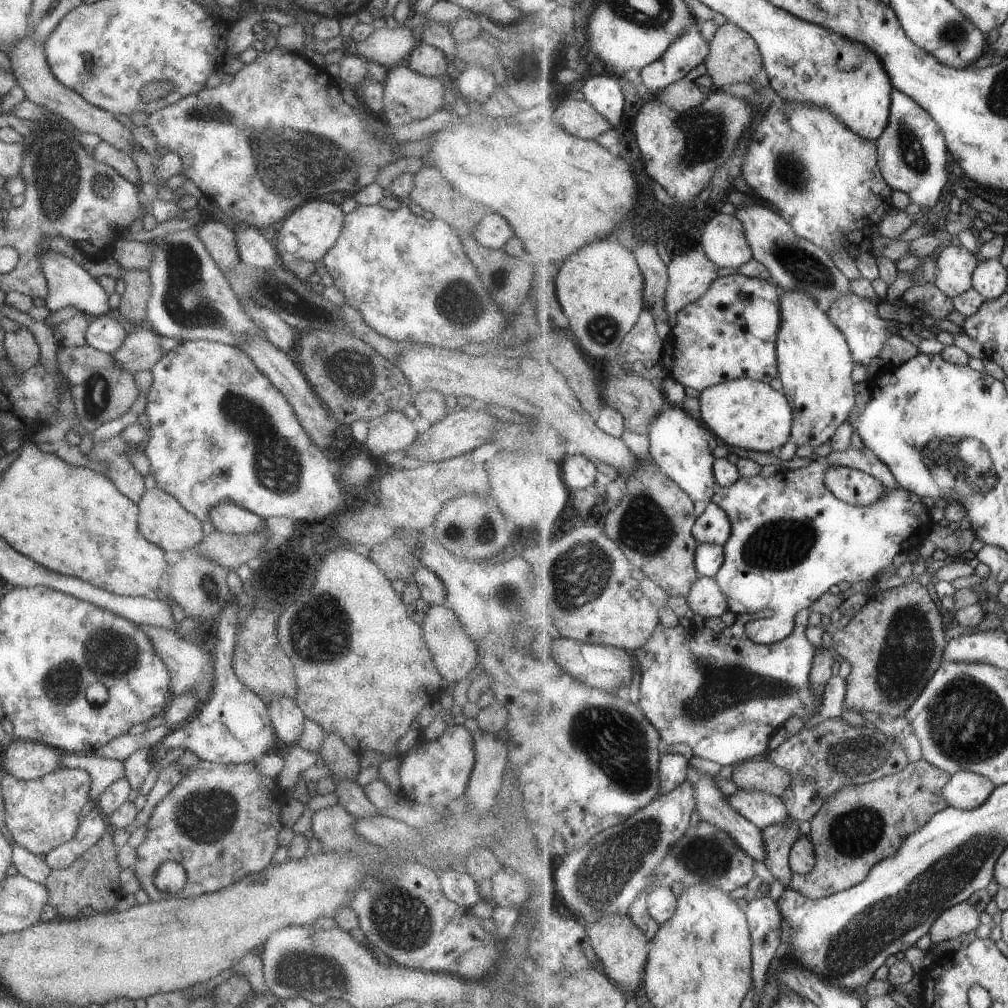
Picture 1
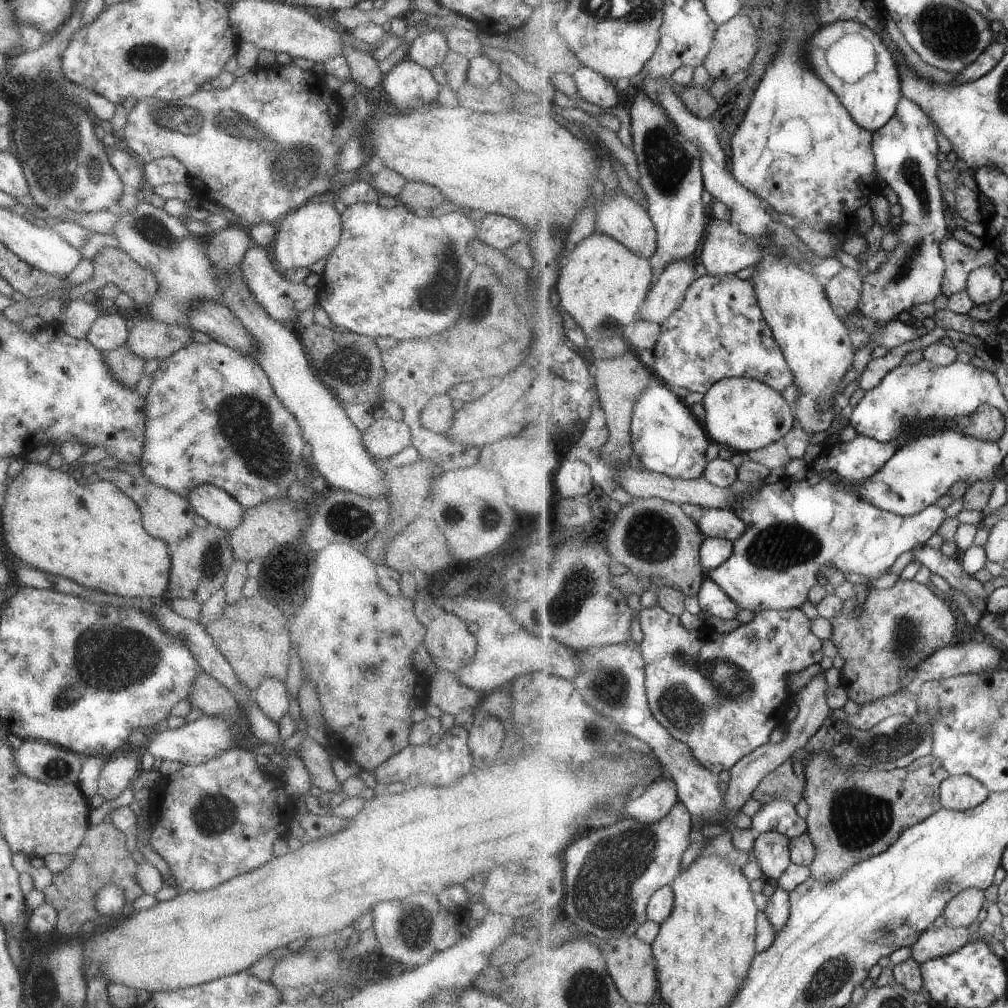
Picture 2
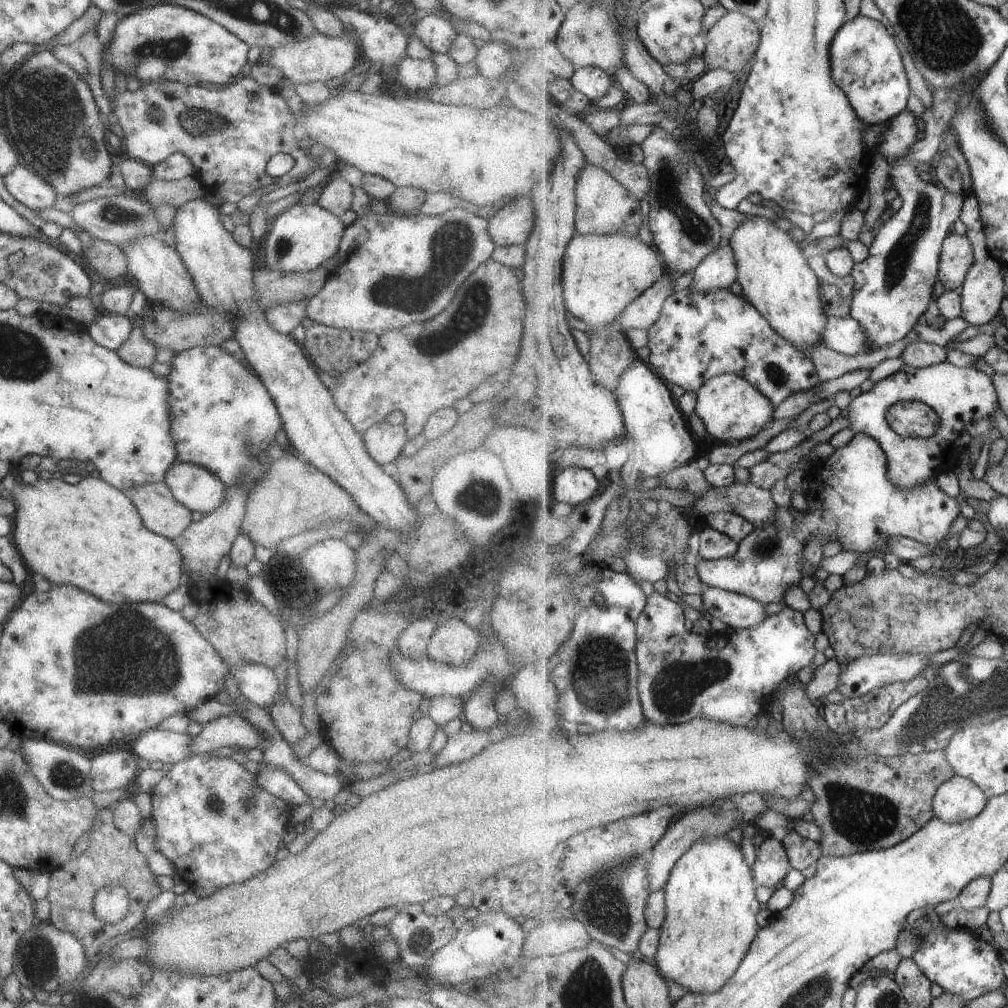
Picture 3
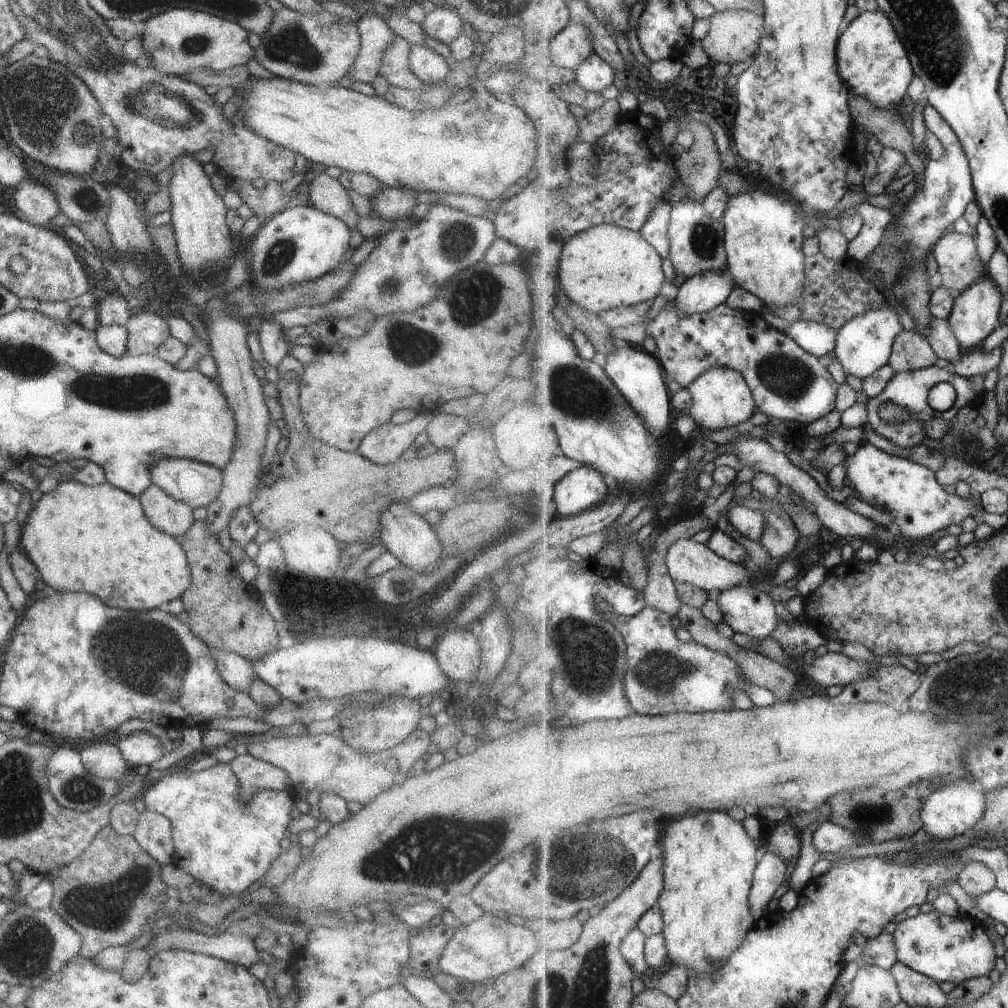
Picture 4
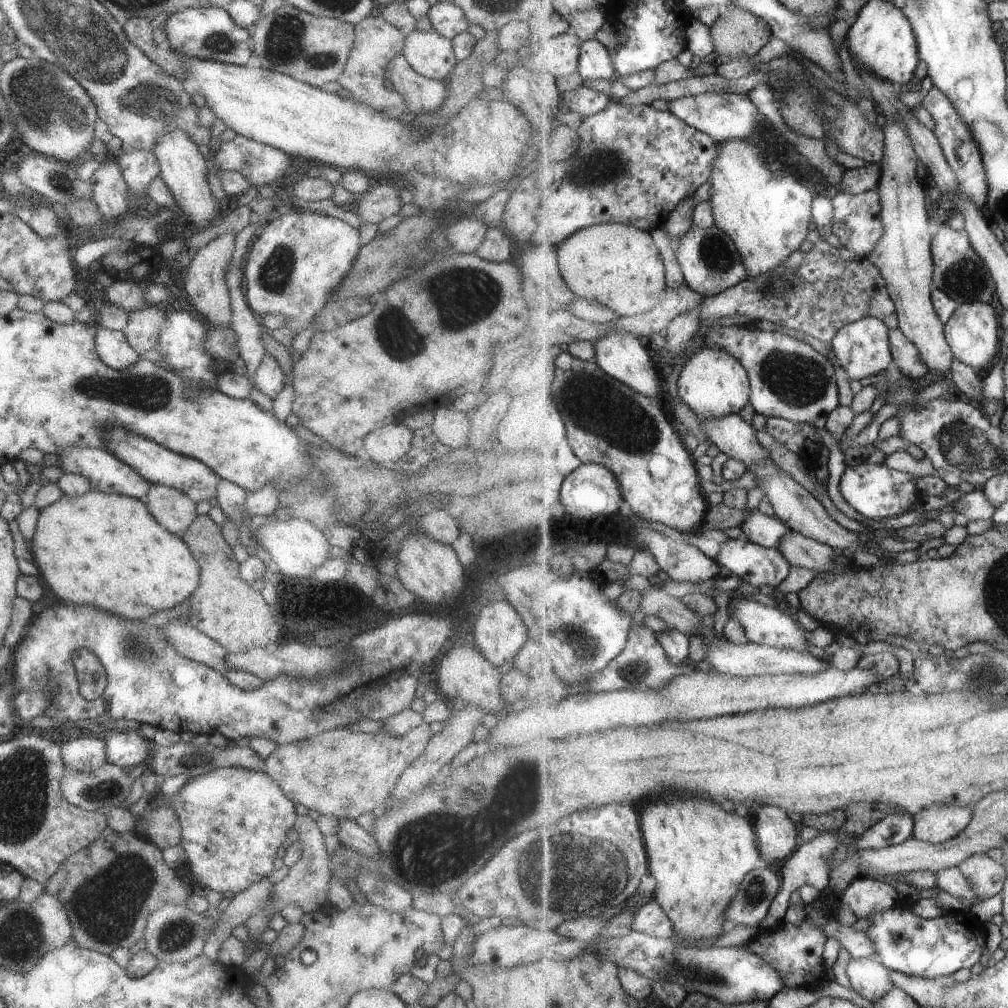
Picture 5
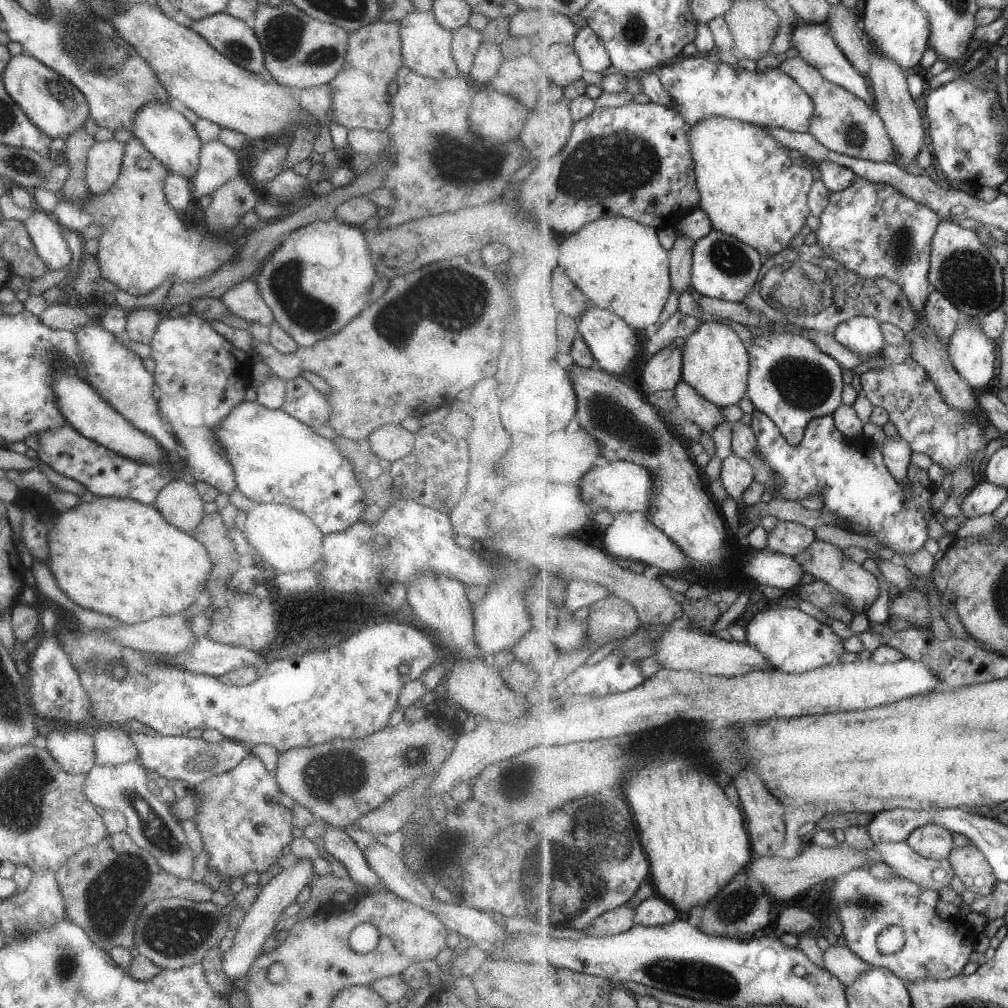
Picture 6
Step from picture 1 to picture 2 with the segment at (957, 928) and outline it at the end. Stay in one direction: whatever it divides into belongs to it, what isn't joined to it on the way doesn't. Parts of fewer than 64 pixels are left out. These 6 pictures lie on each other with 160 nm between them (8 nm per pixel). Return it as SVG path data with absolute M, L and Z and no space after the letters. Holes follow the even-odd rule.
M970 888L958 894L944 910L945 924L950 927L975 927L983 916L986 894L983 889Z

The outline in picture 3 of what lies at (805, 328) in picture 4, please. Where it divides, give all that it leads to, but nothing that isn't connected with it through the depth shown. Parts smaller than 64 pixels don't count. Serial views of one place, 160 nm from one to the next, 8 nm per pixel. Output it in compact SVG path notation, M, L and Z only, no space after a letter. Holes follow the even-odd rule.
M851 315L829 317L823 343L830 349L850 357L870 353L874 348L863 326Z

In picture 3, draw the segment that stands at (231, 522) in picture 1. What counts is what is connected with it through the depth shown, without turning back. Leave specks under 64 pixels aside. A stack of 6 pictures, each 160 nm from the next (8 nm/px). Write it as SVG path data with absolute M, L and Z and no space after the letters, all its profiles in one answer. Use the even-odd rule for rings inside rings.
M173 462L165 471L162 481L170 488L177 502L202 515L220 505L226 489L214 474L190 462Z

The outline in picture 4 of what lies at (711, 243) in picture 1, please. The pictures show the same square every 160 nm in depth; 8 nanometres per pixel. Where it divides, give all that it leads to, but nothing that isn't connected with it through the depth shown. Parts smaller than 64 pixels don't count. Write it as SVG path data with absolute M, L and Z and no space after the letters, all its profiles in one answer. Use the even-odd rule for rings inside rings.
M712 270L688 278L679 286L675 302L688 315L706 313L727 302L735 282L725 271Z

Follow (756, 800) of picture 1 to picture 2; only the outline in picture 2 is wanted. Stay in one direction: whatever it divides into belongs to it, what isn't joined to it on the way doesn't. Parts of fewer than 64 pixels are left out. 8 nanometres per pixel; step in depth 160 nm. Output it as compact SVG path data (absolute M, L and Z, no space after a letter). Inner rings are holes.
M775 799L761 807L752 816L754 833L777 831L790 839L808 832L808 822L797 814L797 808L791 801Z

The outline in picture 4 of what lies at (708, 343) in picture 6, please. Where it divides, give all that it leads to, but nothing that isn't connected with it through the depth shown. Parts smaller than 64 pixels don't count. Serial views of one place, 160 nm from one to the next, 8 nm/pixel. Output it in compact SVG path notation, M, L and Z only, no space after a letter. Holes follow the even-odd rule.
M715 367L705 371L688 386L687 390L693 399L689 413L693 415L698 426L707 431L721 430L729 426L746 426L749 418L757 412L756 399L745 377L729 367Z

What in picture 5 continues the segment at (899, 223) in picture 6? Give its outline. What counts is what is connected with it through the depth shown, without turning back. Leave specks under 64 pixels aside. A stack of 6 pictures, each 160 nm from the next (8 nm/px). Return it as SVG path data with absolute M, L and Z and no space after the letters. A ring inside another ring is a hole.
M878 190L854 195L838 192L833 200L833 230L842 247L852 250L859 258L869 258L877 242L884 236L884 224Z

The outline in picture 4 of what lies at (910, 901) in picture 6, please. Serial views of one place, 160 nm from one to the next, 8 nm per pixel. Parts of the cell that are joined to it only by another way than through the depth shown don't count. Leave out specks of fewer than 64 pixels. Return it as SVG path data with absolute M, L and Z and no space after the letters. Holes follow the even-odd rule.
M939 911L919 913L916 917L901 921L894 932L898 960L940 983L953 982L957 986L972 978L987 977L995 970L997 951L986 929L981 922L967 914L952 917Z

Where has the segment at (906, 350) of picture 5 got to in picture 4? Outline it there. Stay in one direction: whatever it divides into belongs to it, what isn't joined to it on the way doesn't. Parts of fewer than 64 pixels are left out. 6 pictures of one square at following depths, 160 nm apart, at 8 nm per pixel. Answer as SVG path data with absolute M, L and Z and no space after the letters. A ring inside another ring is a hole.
M903 330L896 338L889 363L894 366L896 373L900 373L932 367L937 358L937 352L921 330Z

